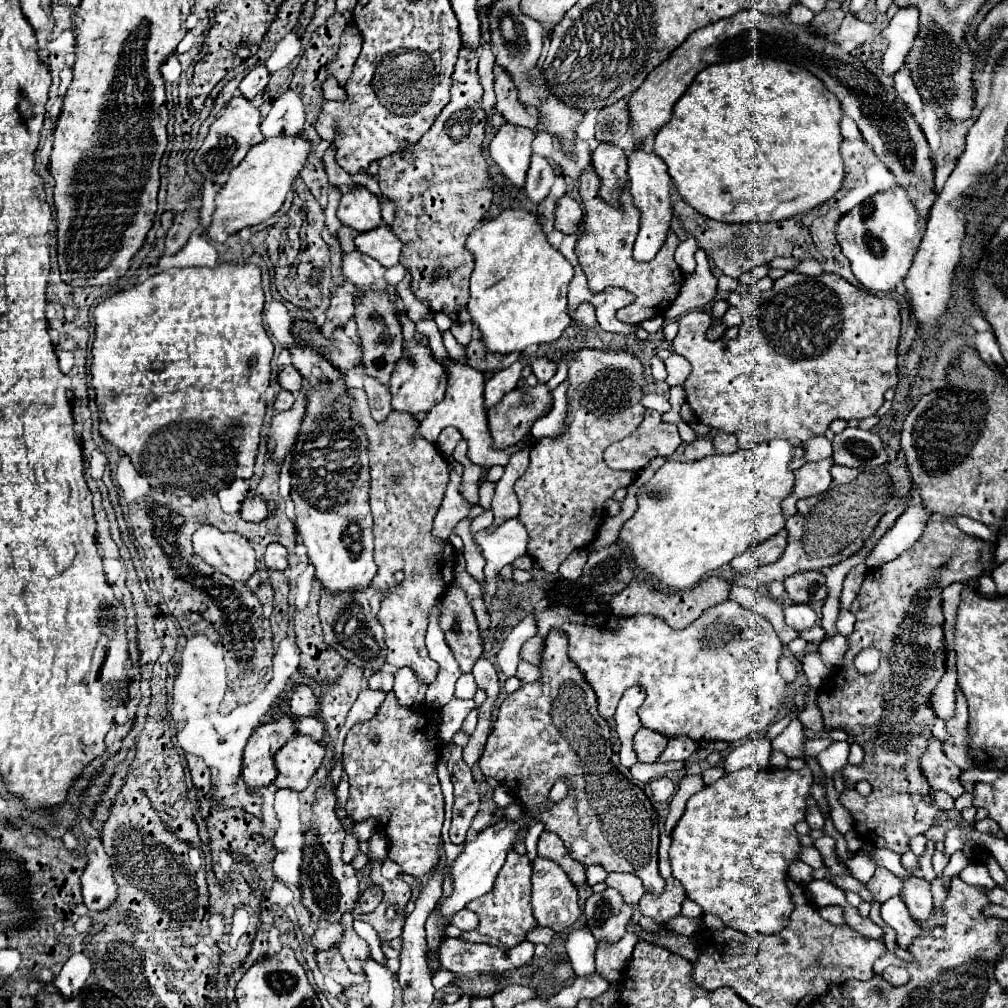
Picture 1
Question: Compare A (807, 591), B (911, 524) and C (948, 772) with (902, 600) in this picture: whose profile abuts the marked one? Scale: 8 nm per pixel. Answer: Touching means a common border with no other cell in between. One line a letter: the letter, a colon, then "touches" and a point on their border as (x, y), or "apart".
A: apart
B: touches (904, 550)
C: touches (921, 769)

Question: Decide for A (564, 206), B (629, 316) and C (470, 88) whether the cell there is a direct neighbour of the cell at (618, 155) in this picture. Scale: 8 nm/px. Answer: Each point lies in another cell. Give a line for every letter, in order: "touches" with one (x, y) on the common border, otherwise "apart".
A: apart
B: touches (598, 189)
C: apart

